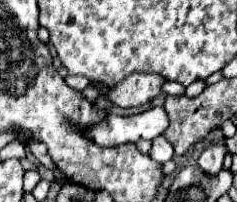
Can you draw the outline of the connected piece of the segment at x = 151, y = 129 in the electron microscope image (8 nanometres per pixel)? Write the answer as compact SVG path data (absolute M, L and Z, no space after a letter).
M151 107L143 113L121 117L121 115L107 115L97 125L87 127L83 133L93 139L93 143L103 147L115 147L123 143L137 143L139 139L153 141L155 137L163 135L169 125L169 117L163 107Z

